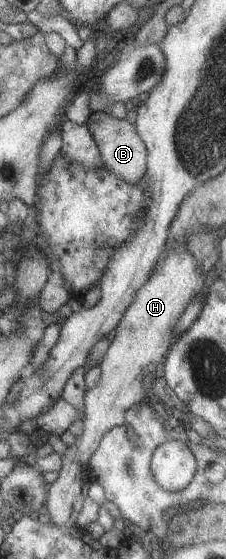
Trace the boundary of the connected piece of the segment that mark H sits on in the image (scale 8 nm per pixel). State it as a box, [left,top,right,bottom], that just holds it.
[43,243,204,527]

